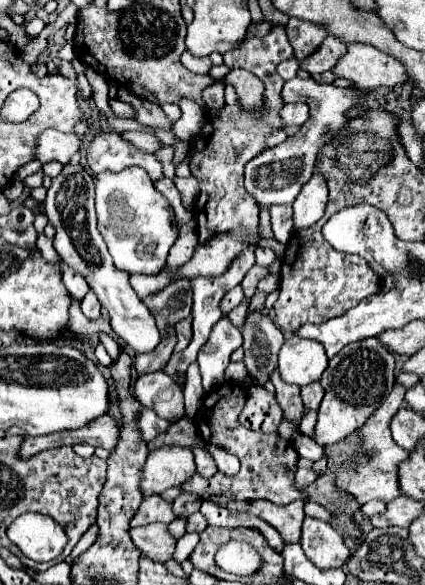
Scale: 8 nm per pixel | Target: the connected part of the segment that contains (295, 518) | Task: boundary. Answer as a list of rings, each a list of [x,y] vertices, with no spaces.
[[[264,499],[217,504],[229,511],[245,511],[245,513],[261,517],[263,521],[267,521],[269,525],[273,525],[279,531],[279,535],[283,537],[283,543],[299,543],[299,539],[301,539],[301,525],[305,519],[303,501],[293,501],[285,507],[269,503]]]

